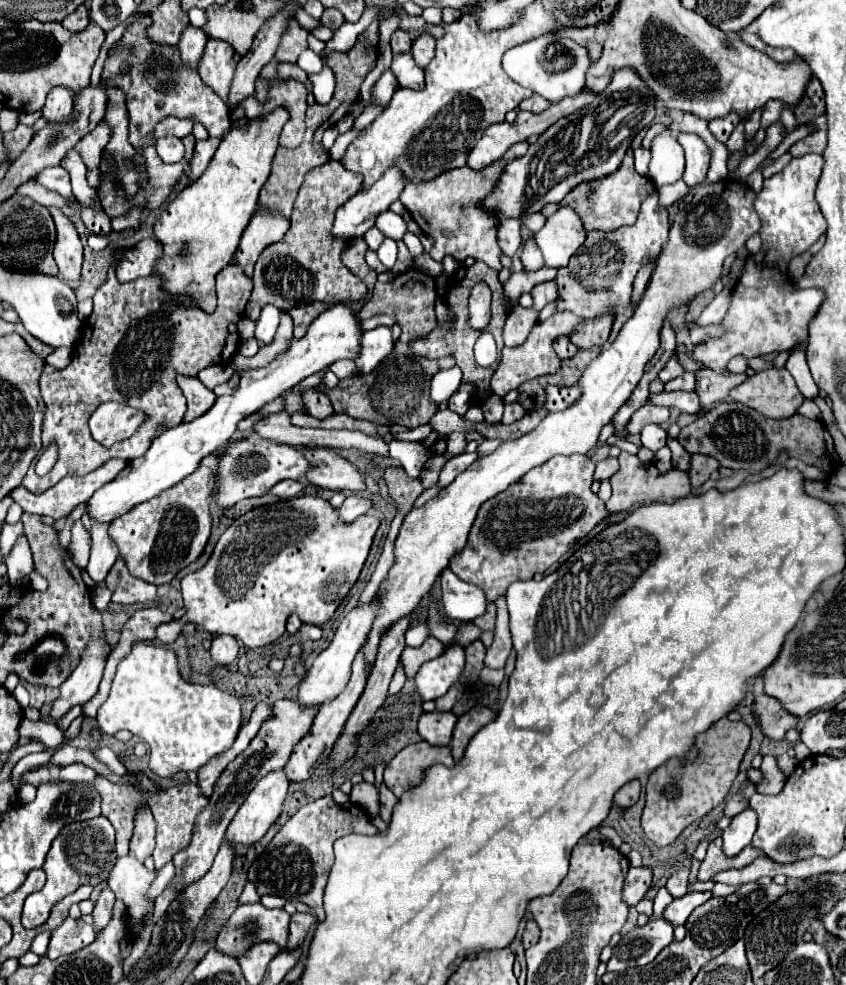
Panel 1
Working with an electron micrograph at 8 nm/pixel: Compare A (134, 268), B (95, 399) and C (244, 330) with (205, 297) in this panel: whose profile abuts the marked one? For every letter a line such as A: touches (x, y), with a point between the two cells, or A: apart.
A: touches (160, 256)
B: touches (191, 295)
C: apart

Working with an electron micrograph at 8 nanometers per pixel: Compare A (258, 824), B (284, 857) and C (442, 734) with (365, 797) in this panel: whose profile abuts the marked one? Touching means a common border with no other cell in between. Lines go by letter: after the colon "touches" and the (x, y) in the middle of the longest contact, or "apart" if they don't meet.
A: apart
B: touches (360, 808)
C: apart

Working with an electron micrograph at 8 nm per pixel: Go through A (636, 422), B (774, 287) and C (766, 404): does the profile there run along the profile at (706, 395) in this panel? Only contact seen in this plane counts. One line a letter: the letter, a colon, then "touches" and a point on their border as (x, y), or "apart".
A: apart
B: touches (713, 370)
C: touches (736, 386)

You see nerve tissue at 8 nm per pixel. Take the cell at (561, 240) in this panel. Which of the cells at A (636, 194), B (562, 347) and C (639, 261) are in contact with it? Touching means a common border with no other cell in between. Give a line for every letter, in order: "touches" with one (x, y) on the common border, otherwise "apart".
A: touches (577, 214)
B: apart
C: touches (574, 252)

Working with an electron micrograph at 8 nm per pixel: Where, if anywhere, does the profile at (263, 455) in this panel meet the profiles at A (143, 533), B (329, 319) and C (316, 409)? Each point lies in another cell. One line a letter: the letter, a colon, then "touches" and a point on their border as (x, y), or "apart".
A: touches (216, 486)
B: touches (226, 446)
C: apart

